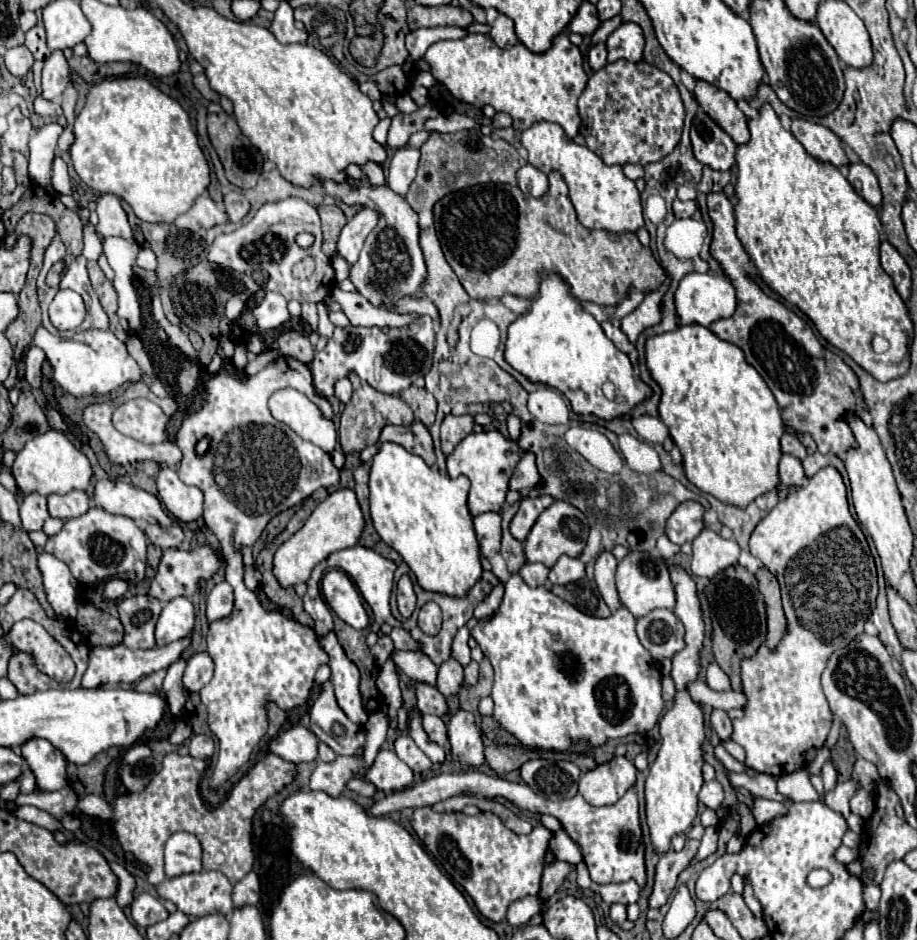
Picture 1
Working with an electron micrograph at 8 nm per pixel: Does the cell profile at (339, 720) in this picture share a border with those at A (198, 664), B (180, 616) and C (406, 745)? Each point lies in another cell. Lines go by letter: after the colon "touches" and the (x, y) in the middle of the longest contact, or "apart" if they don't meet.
A: apart
B: apart
C: apart

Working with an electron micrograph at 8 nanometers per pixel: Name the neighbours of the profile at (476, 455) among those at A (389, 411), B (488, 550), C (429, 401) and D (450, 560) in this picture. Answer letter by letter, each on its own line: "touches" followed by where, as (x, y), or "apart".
A: apart
B: touches (487, 512)
C: apart
D: touches (468, 491)

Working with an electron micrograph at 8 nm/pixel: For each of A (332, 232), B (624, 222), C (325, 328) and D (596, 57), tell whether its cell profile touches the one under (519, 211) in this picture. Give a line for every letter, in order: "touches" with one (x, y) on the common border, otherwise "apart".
A: apart
B: touches (576, 211)
C: apart
D: apart

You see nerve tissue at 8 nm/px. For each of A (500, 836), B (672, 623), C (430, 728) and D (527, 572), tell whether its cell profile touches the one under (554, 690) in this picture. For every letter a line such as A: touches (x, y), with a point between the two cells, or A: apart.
A: apart
B: touches (643, 645)
C: apart
D: touches (527, 583)

